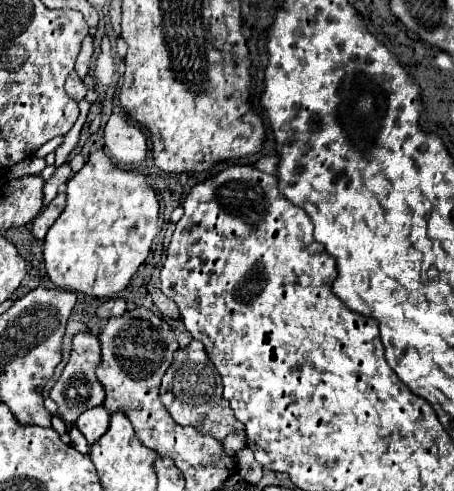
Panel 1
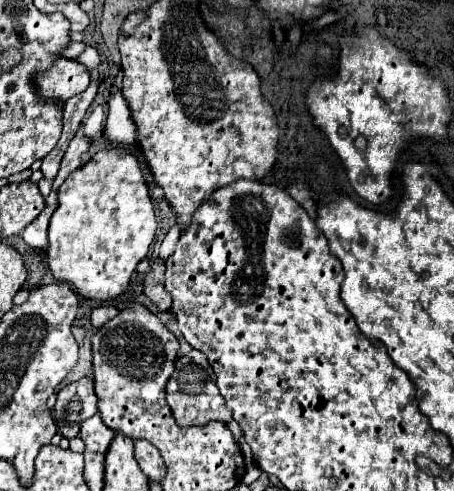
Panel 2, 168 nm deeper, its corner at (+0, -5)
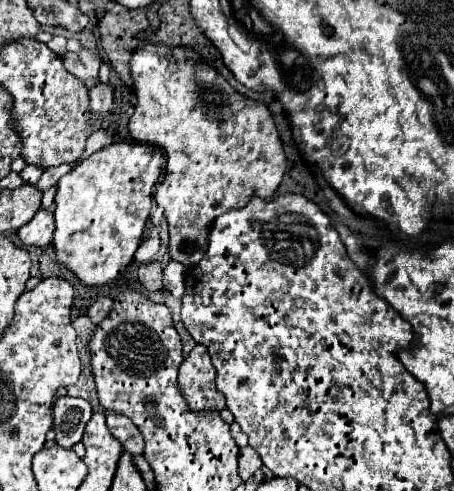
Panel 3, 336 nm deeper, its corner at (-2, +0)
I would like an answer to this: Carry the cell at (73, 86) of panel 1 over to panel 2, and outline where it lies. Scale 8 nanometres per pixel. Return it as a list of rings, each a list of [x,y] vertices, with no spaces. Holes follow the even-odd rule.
[[[59,58],[51,70],[37,78],[37,86],[45,98],[57,98],[65,104],[89,86],[89,70],[73,58]]]

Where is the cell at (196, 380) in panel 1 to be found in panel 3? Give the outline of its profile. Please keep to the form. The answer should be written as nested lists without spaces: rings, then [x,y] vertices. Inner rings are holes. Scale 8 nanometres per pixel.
[[[195,345],[179,367],[179,387],[193,411],[225,409],[225,395],[215,387],[215,369],[203,345]]]

